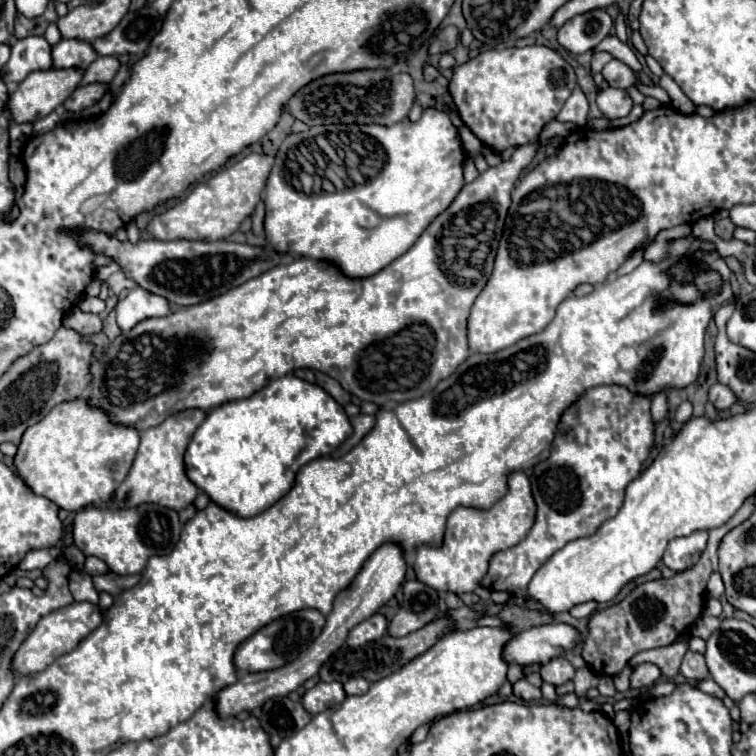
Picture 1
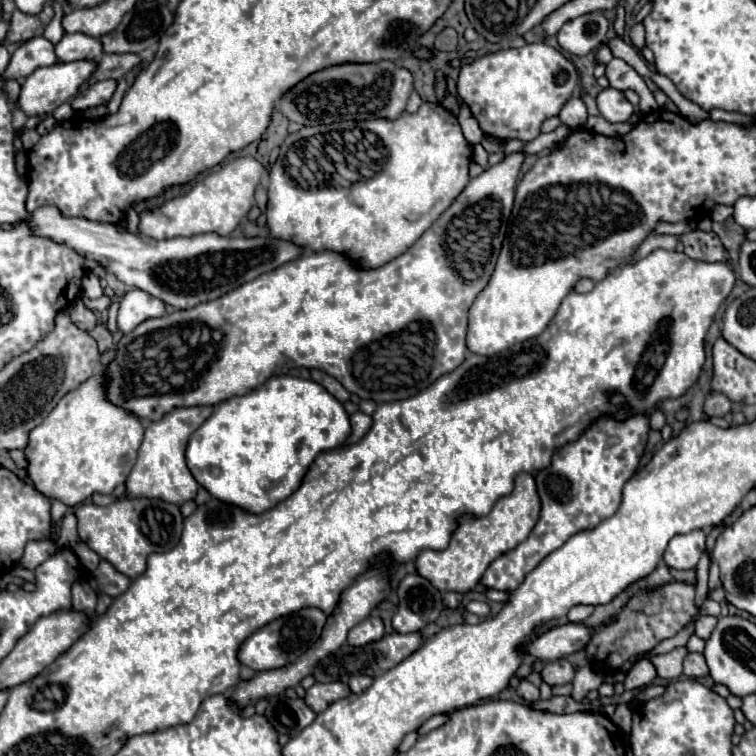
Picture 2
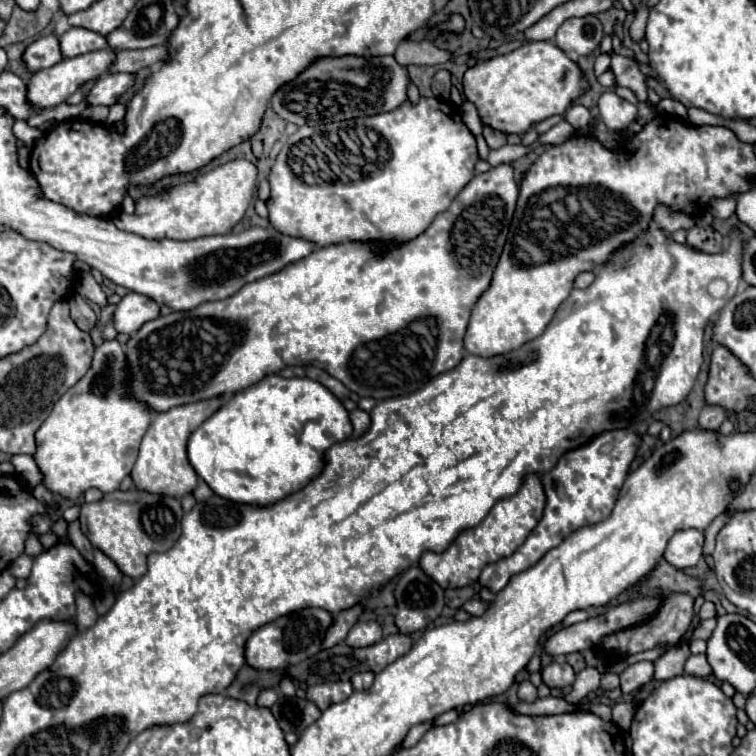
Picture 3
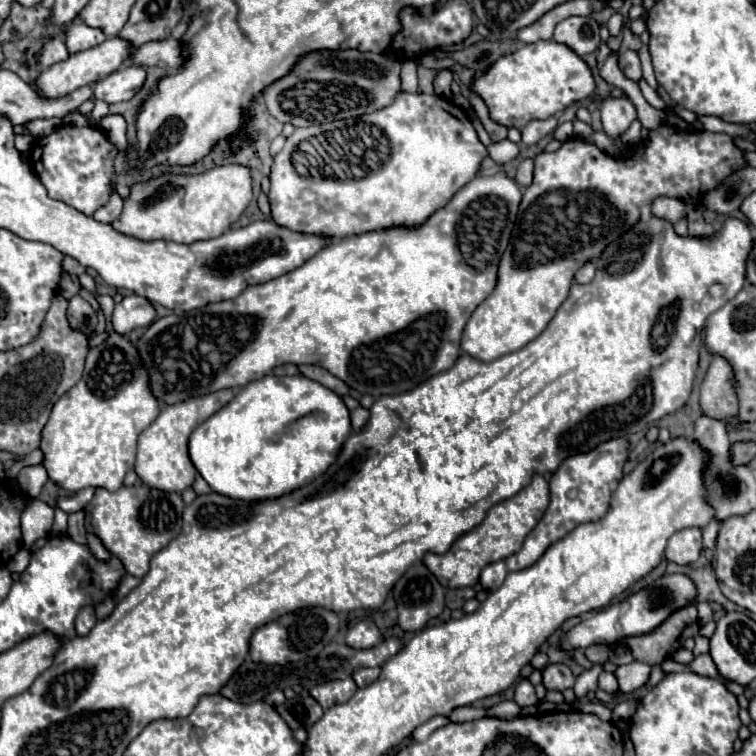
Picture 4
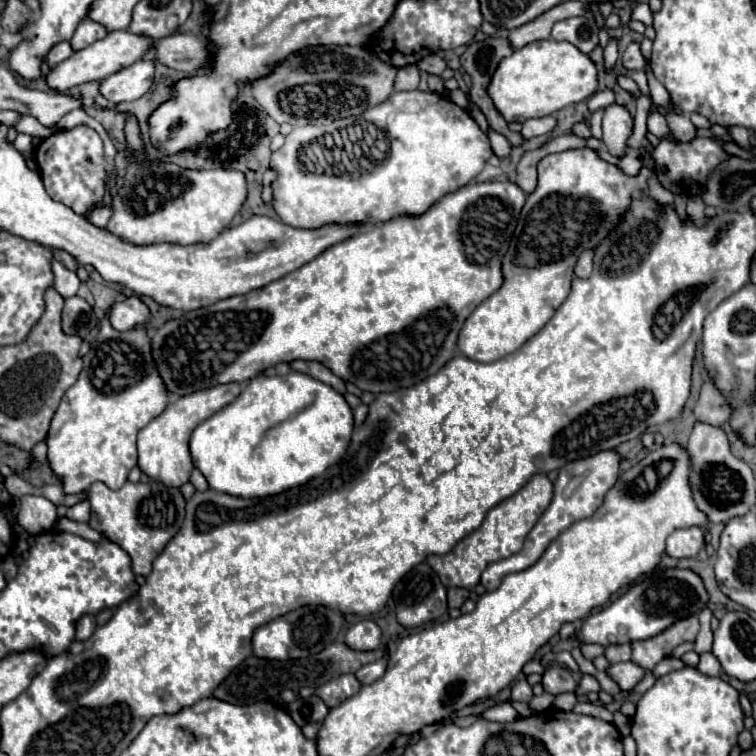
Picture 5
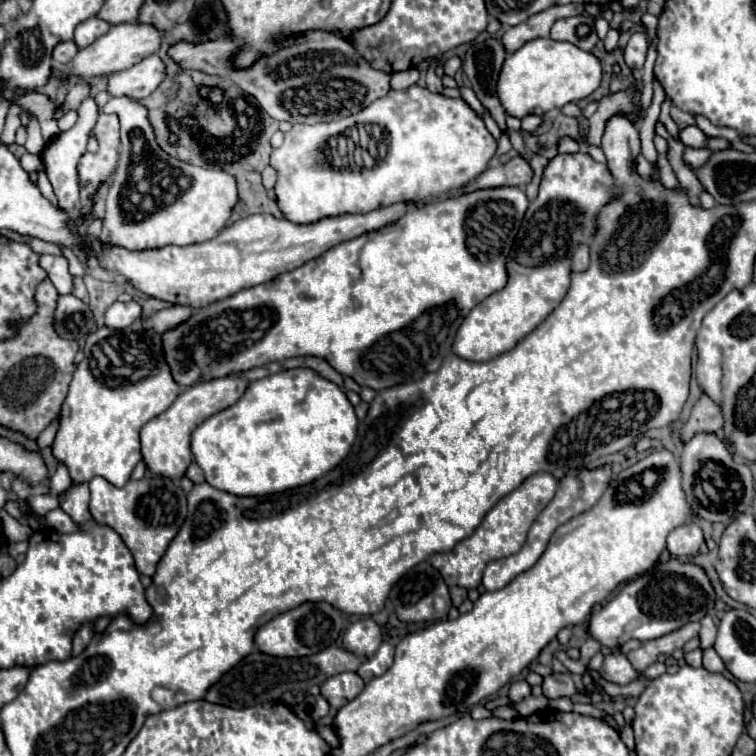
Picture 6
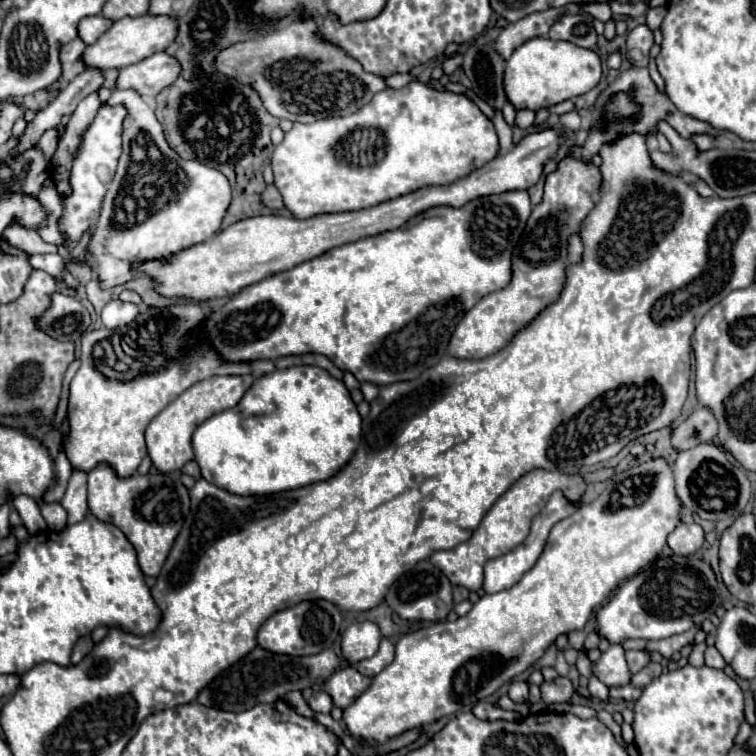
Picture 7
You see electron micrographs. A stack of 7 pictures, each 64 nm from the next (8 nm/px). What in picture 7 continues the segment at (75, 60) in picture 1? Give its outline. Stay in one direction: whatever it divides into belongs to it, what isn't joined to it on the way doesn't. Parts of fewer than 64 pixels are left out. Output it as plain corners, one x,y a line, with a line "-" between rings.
90,16
86,20
80,20
78,24
78,38
84,44
94,44
108,28
112,26
112,20
106,20
104,16

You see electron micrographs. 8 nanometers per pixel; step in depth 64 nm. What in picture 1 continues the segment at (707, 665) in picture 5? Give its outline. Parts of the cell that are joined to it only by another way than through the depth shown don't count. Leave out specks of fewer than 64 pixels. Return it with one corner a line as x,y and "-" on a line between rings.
686,652
684,660
682,660
682,668
680,668
682,676
688,680
704,680
708,678
708,668
704,662
704,656
698,652

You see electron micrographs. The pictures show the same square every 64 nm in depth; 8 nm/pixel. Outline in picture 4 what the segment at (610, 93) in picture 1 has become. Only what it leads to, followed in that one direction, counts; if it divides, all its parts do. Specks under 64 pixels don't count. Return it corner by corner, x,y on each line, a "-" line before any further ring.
604,98
600,112
604,132
614,138
620,136
636,120
636,108
628,98

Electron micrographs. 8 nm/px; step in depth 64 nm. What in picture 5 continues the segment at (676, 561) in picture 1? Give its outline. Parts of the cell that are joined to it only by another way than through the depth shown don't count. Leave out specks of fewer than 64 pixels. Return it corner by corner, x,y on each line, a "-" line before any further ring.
696,526
682,528
668,536
666,554
672,558
696,558
702,546
704,546
704,536
700,528

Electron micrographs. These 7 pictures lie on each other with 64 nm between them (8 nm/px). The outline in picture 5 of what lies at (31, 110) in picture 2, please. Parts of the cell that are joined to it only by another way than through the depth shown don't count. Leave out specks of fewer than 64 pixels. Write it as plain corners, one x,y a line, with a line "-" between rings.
118,30
118,32
108,32
106,38
90,44
88,48
84,50
78,50
74,52
68,60
60,62
58,66
54,66
48,74
46,74
46,84
50,90
56,90
56,92
64,92
64,90
70,90
74,86
80,86
80,84
86,84
86,82
94,82
94,80
104,80
106,76
134,64
136,60
140,60
142,56
146,56
150,52
150,44
152,40
146,38
146,36
134,36
132,32
128,30

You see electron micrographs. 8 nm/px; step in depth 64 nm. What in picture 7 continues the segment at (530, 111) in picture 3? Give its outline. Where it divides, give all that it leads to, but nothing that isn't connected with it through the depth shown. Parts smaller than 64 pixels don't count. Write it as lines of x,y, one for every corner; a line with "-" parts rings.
534,38
522,44
520,48
514,50
514,54
506,60
504,68
504,92
508,102
514,106
514,110
540,110
540,108
550,108
554,104
560,104
564,100
582,96
590,92
602,78
602,64
600,58
594,50
588,48
578,48
576,44
570,42
556,42
550,38

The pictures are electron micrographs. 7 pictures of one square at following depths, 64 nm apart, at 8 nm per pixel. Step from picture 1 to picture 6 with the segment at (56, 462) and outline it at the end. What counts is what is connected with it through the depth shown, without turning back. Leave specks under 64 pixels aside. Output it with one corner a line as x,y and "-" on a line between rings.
170,306
166,310
156,312
148,320
134,322
126,330
108,330
104,326
86,338
86,346
84,346
86,356
80,362
70,382
68,396
60,410
58,432
52,442
52,454
58,460
58,464
64,464
68,468
74,486
90,482
94,476
106,478
116,488
122,488
130,480
134,466
142,458
140,440
138,440
140,428
148,420
162,414
176,400
180,392
178,384
170,380
170,370
166,368
166,362
162,360
160,336
162,332
166,332
166,328
172,328
174,324
180,324
182,320
186,320
186,316
190,316
190,308

